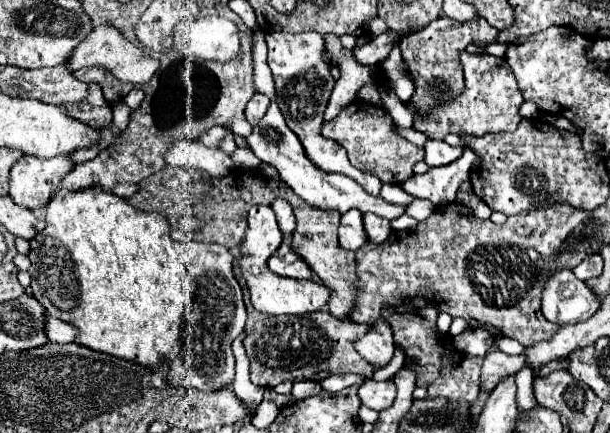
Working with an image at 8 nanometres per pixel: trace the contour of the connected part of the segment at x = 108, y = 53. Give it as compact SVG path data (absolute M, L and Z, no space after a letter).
M99 25L97 29L91 29L89 37L85 37L85 41L81 41L81 45L77 45L77 49L73 49L73 57L69 57L69 61L67 61L67 67L71 71L77 71L87 65L105 67L117 79L127 81L127 83L147 83L159 69L157 59L147 57L147 53L143 53L141 49L131 45L127 39L121 37L121 33L115 27L109 27L109 25Z

